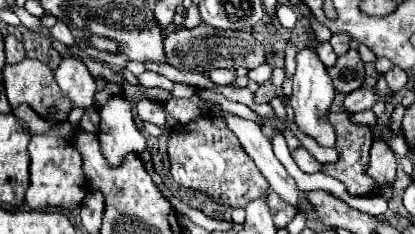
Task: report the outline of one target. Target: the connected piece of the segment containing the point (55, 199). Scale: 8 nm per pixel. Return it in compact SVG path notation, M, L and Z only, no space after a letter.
M38 136L32 138L28 144L30 152L30 188L26 192L26 204L32 210L44 210L44 208L62 208L62 210L76 210L88 190L84 172L82 172L82 160L76 148L72 148L70 140L54 138L54 136Z

